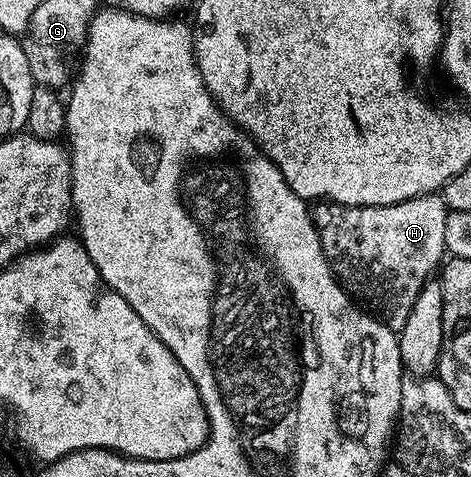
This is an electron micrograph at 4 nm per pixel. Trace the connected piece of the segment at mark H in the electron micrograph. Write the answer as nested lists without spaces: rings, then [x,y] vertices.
[[[443,194],[419,195],[401,203],[381,207],[336,205],[331,210],[328,220],[324,224],[321,222],[318,230],[320,244],[326,261],[332,267],[332,274],[363,310],[375,315],[392,331],[400,332],[406,325],[406,317],[410,317],[410,309],[414,309],[414,301],[418,301],[418,293],[422,293],[424,286],[437,274],[446,255],[444,242],[449,208]]]

